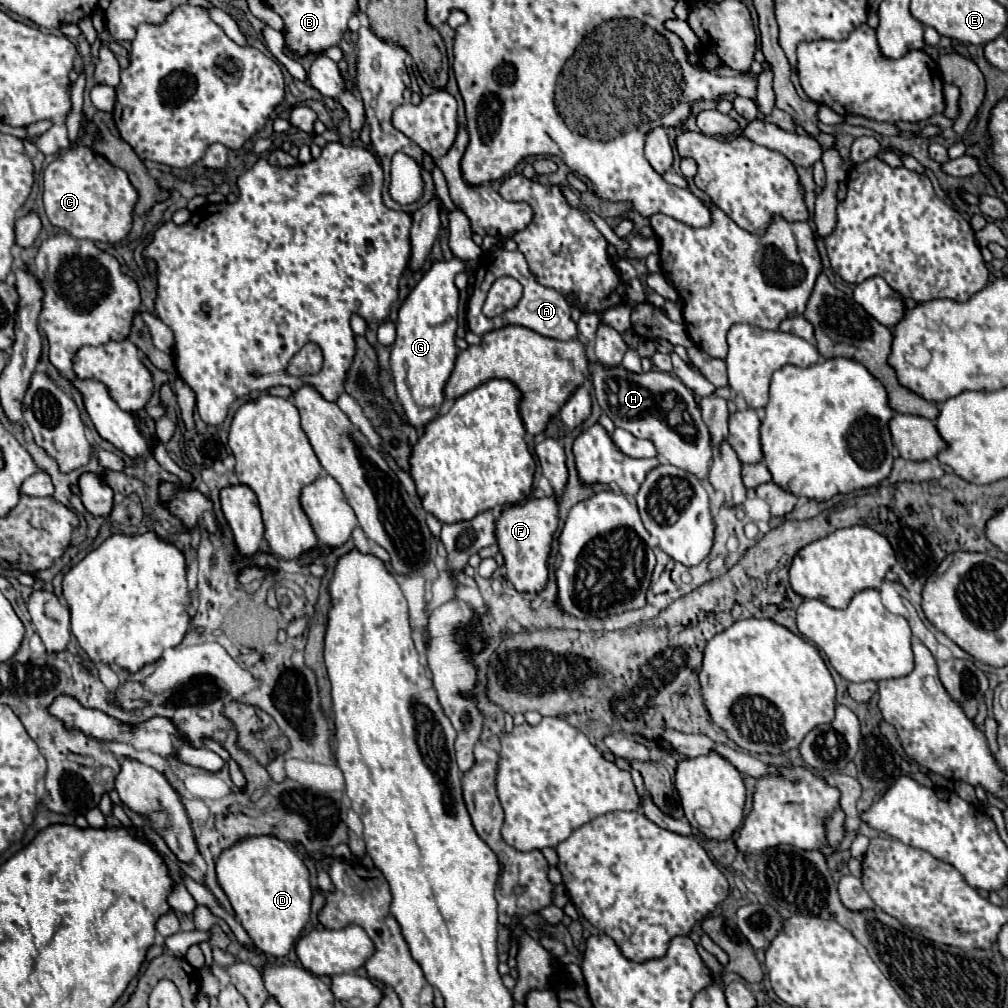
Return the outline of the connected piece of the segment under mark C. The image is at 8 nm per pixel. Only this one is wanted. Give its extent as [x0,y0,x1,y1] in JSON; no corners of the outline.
[44,147,138,243]

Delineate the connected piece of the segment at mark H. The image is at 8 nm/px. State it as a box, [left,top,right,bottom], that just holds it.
[590,361,712,479]

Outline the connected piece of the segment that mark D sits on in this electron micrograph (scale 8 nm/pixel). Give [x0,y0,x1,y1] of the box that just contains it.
[216,835,314,957]

